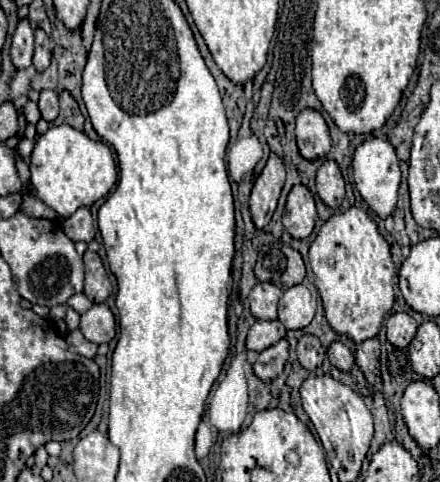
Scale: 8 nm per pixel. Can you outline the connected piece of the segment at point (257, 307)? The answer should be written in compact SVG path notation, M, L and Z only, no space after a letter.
M269 282L255 284L255 288L249 294L251 314L259 320L275 320L279 296L281 296L281 290L275 284L269 284Z

